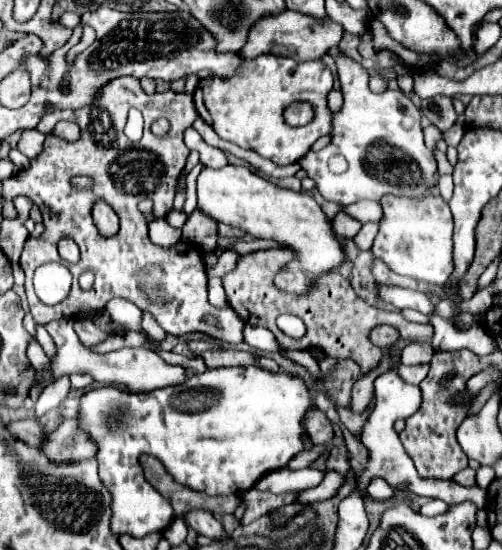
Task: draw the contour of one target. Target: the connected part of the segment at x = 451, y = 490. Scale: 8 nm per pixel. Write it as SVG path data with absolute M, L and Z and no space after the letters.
M395 370L380 375L380 379L376 379L374 387L376 387L376 405L374 405L374 411L368 417L368 421L366 421L364 429L362 429L362 435L360 435L360 441L368 449L368 463L366 463L364 471L356 477L356 487L360 491L366 491L366 487L370 485L370 481L374 477L382 477L390 487L396 489L396 493L414 493L418 497L432 497L432 499L440 499L440 501L444 501L448 505L472 501L478 509L484 509L486 507L486 489L464 487L464 485L454 483L452 479L446 479L446 481L444 479L440 479L440 481L420 479L416 469L414 469L412 459L404 451L402 441L400 441L398 433L394 431L392 423L396 419L406 419L406 417L414 415L420 409L420 403L422 403L420 387L404 383L399 375L396 375Z

